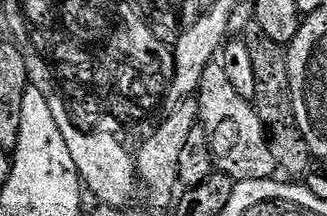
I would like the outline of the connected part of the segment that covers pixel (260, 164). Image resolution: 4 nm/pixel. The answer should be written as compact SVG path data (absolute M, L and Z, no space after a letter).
M219 61L210 63L206 68L206 76L202 76L198 105L198 122L208 138L212 165L219 173L230 176L235 183L266 180L277 173L270 135L265 130L255 105L249 99L238 96L234 84L230 84L230 76L226 76Z

